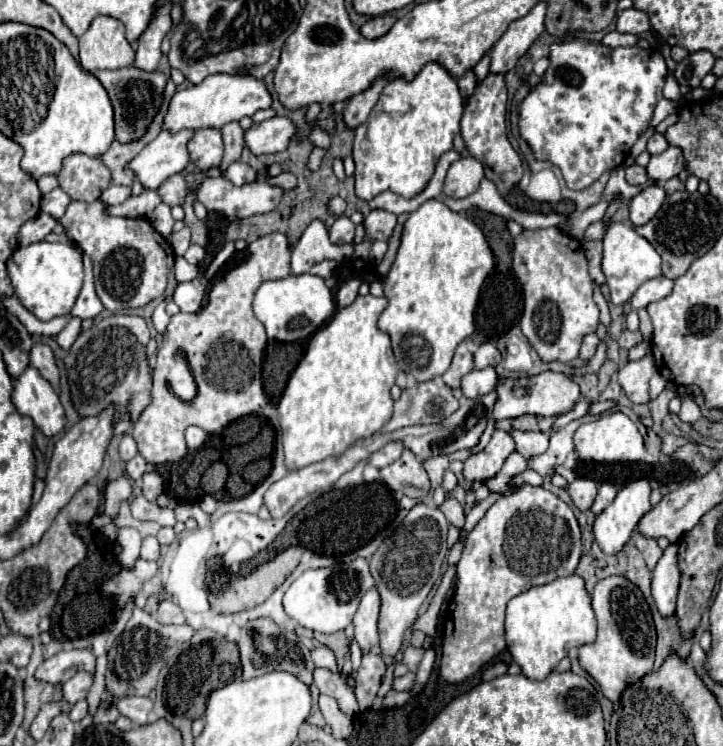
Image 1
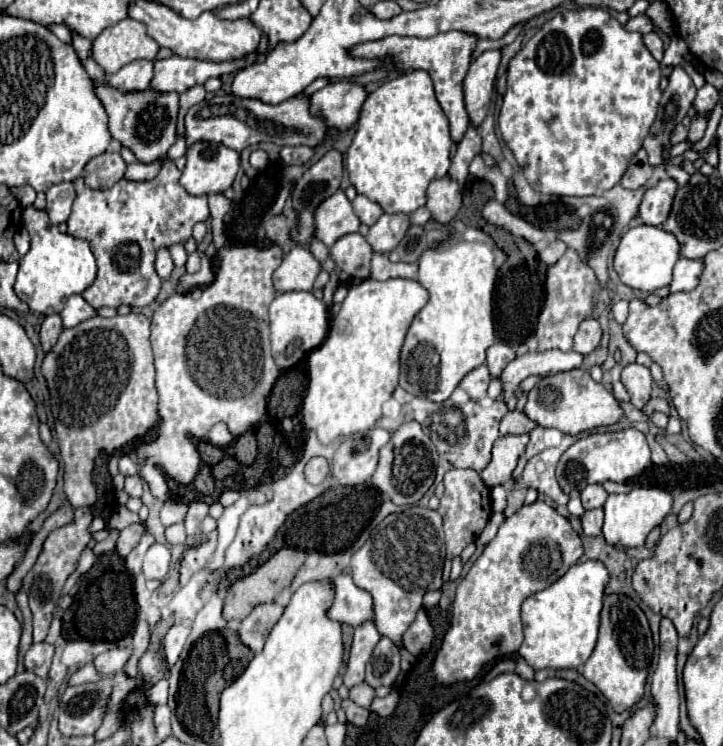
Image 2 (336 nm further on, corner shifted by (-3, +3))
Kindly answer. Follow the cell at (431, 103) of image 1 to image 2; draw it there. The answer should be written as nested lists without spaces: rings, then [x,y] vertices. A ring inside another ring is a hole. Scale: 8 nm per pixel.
[[[425,70],[405,72],[405,74],[385,82],[373,94],[367,96],[367,100],[361,108],[359,120],[357,120],[355,138],[347,152],[349,180],[355,186],[357,194],[363,194],[369,200],[377,202],[385,212],[411,214],[417,208],[425,206],[425,200],[427,200],[425,192],[427,192],[429,182],[435,178],[441,178],[449,172],[451,146],[453,146],[453,142],[451,142],[449,122],[435,98],[431,76]]]

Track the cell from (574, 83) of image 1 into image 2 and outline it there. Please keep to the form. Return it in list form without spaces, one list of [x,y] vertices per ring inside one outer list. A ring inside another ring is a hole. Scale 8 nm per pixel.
[[[577,8],[577,10],[563,10],[557,12],[551,20],[547,20],[541,30],[515,54],[515,58],[509,62],[507,72],[507,92],[503,96],[503,106],[497,119],[497,125],[503,140],[513,150],[517,164],[523,168],[525,178],[529,184],[541,192],[541,194],[555,194],[555,196],[599,196],[605,190],[613,188],[625,174],[631,158],[637,154],[637,150],[643,146],[645,136],[649,134],[649,128],[655,120],[657,106],[661,100],[661,68],[659,62],[651,56],[651,52],[643,46],[639,32],[627,32],[609,12],[601,8]]]

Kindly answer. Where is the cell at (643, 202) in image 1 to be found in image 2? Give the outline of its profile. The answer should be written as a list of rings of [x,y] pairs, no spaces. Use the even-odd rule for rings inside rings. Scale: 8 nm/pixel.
[[[671,178],[659,180],[655,186],[645,190],[645,196],[639,206],[639,218],[643,224],[659,226],[669,216],[673,198],[677,192],[677,182]]]

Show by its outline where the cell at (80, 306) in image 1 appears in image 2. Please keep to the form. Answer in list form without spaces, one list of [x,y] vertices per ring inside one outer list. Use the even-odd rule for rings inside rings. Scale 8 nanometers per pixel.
[[[81,294],[69,296],[65,302],[65,308],[61,310],[63,328],[73,328],[91,316],[95,316],[95,310],[91,308],[91,304]]]

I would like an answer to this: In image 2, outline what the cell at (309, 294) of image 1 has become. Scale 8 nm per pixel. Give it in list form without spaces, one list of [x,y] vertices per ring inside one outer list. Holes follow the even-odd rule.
[[[293,290],[277,294],[269,306],[269,318],[271,318],[271,350],[281,370],[295,366],[305,354],[317,348],[329,332],[329,310],[323,300],[313,296],[313,292]]]

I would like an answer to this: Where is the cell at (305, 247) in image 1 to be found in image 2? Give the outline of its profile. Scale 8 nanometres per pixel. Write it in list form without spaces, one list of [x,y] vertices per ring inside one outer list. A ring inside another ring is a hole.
[[[295,246],[285,254],[281,266],[273,274],[273,284],[277,292],[289,290],[311,290],[313,282],[321,270],[319,260],[305,246]]]

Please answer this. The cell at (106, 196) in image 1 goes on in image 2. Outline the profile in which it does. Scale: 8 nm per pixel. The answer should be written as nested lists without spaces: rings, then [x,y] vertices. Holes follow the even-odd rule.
[[[133,162],[127,166],[127,172],[125,172],[125,178],[127,180],[133,180],[133,182],[145,182],[145,180],[151,180],[157,176],[161,168],[161,162],[159,164],[141,164],[141,162]]]

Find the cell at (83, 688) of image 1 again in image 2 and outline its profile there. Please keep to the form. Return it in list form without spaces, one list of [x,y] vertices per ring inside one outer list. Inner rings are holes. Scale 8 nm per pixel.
[[[115,648],[115,650],[107,650],[103,654],[99,654],[95,660],[93,660],[93,666],[97,668],[97,672],[101,676],[109,676],[109,674],[117,674],[123,670],[123,666],[127,664],[131,656],[131,650],[129,648]]]

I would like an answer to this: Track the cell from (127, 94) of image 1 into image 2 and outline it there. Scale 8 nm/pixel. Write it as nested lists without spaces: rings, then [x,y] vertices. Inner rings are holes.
[[[93,80],[95,94],[103,102],[109,116],[109,130],[121,146],[129,148],[139,162],[151,164],[163,160],[171,144],[175,142],[175,126],[177,126],[177,110],[179,110],[179,94],[159,94],[157,90],[133,90],[131,94],[123,94],[115,90],[107,82],[101,84]]]

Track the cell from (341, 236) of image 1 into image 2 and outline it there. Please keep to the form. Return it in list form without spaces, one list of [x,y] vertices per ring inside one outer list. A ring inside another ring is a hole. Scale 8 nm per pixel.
[[[345,234],[331,246],[331,256],[339,270],[347,272],[355,280],[367,280],[371,274],[373,248],[359,234]]]

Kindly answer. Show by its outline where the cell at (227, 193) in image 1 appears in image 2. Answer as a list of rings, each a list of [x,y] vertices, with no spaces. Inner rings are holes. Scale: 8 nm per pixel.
[[[165,160],[159,176],[147,182],[119,180],[109,190],[91,190],[83,184],[83,178],[77,178],[73,182],[77,198],[67,220],[67,232],[75,238],[87,240],[97,260],[97,278],[83,292],[83,298],[93,308],[119,308],[121,304],[141,308],[157,298],[163,284],[163,280],[155,272],[157,248],[185,242],[191,236],[193,224],[205,222],[209,218],[207,196],[187,194],[179,178],[181,172],[177,170],[175,162]]]

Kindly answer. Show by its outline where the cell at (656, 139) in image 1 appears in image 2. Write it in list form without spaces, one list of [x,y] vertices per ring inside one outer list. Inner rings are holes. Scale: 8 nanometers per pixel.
[[[689,116],[683,118],[683,122],[679,122],[679,126],[675,126],[673,134],[671,134],[671,142],[673,144],[679,144],[687,138],[687,130],[689,130]]]

